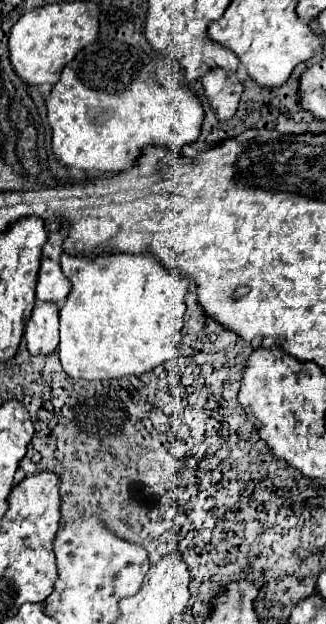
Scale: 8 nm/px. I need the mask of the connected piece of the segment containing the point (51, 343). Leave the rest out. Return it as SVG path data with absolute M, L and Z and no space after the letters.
M36 304L32 318L24 328L24 340L32 356L50 354L58 348L58 306L56 304Z

